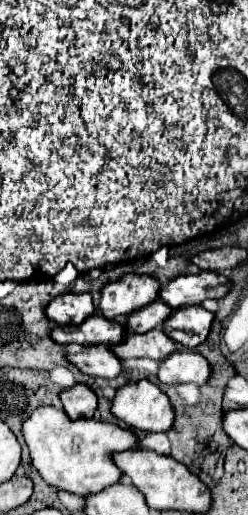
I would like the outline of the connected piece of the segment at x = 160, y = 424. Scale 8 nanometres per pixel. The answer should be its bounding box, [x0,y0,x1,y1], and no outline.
[111,380,175,432]

